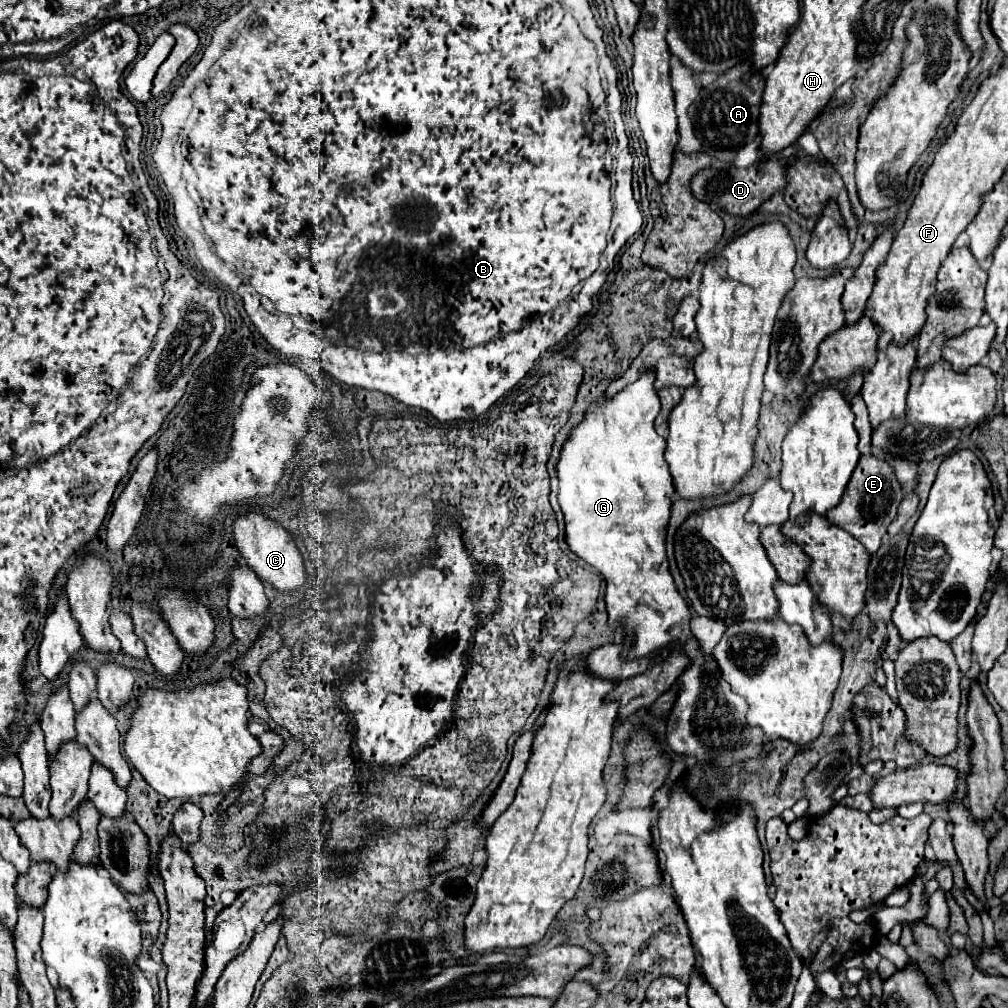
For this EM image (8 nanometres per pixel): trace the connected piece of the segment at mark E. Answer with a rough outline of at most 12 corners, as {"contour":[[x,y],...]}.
{"contour":[[877,455],[859,459],[827,519],[869,555],[897,515],[903,489]]}

